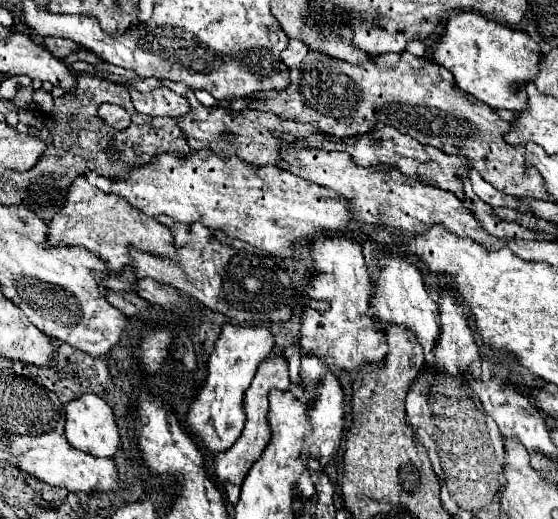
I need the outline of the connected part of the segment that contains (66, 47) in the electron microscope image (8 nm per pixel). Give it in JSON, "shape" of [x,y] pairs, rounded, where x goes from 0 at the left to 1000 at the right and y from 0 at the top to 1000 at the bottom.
{"shape":[[[79,73],[79,89],[97,112],[118,112],[125,100],[140,96],[140,85],[115,73]]]}

